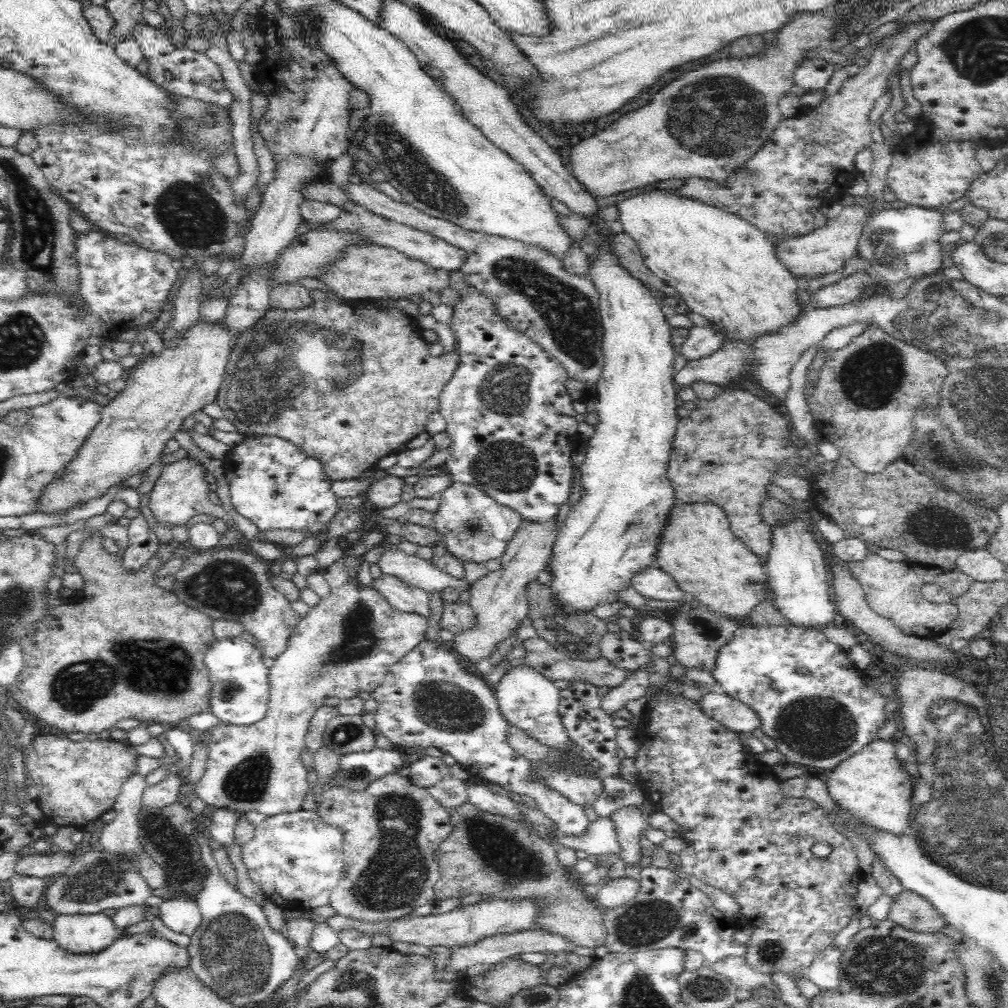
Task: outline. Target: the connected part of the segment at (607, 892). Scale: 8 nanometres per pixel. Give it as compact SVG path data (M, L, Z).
M632 878L612 879L598 890L593 903L602 911L620 908L637 896L639 888L639 882Z

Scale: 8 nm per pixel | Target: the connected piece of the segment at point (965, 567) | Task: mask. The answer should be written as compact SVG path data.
M984 547L962 551L956 560L956 570L978 582L992 582L1004 579L1004 564L995 561Z

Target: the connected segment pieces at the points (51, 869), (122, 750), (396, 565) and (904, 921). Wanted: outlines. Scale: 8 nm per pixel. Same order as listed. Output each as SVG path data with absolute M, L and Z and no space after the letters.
M62 850L50 852L48 855L34 855L26 851L15 867L20 876L34 876L44 879L47 876L58 876L66 873L74 862L74 855Z
M34 736L23 754L29 783L40 790L36 802L44 819L55 826L82 828L116 804L128 777L137 773L135 747L113 739L71 741L67 736Z
M385 540L379 544L379 547L380 558L377 564L381 572L402 579L408 586L420 587L429 593L440 592L446 587L458 587L458 592L469 588L462 579L456 580L436 568L432 561L408 554Z
M902 892L893 901L887 919L907 930L936 934L947 926L932 904L912 892Z

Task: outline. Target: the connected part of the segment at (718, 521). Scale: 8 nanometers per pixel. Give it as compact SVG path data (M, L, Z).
M675 501L667 514L655 548L659 569L671 576L690 599L700 602L702 608L732 620L749 616L761 599L768 578L758 556L734 536L724 509L708 501Z

